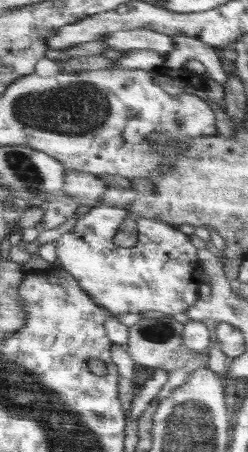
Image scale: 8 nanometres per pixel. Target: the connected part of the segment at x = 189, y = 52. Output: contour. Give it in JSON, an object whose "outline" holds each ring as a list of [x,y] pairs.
{"outline":[[[174,34],[172,39],[174,39],[174,48],[168,53],[168,58],[164,62],[166,67],[179,69],[188,60],[198,60],[204,64],[206,73],[214,82],[225,86],[228,73],[222,69],[220,58],[214,52],[215,47],[186,34]]]}

